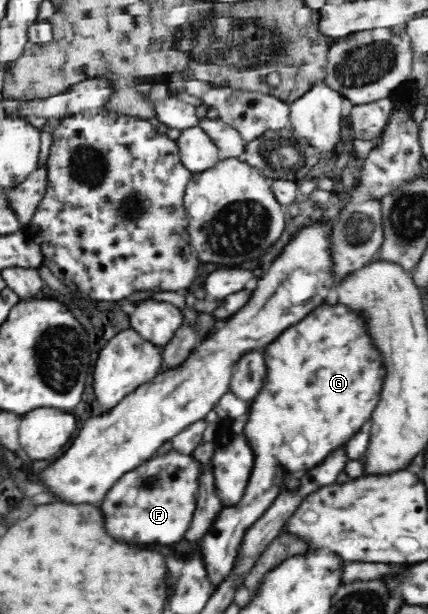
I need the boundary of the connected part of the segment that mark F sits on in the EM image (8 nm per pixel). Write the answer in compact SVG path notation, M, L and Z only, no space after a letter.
M173 449L162 456L156 455L124 474L120 482L106 494L100 504L104 528L110 538L126 546L170 546L180 542L195 517L200 467L191 456L178 454Z

